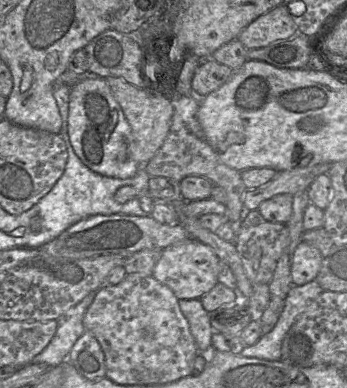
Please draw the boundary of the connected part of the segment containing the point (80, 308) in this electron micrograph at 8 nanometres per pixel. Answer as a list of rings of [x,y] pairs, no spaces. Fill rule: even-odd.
[[[97,291],[90,292],[56,320],[58,327],[54,337],[31,364],[43,363],[54,367],[68,360],[72,346],[85,332],[83,317],[92,304]]]

